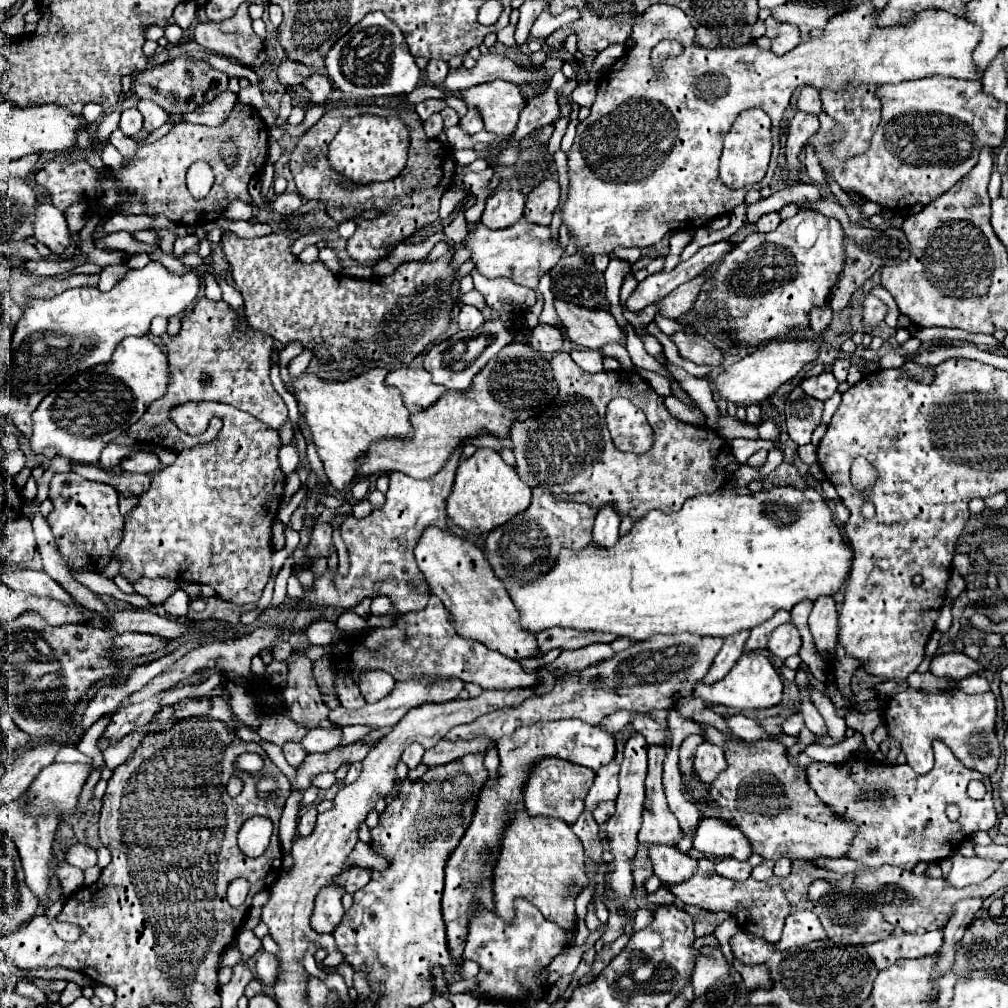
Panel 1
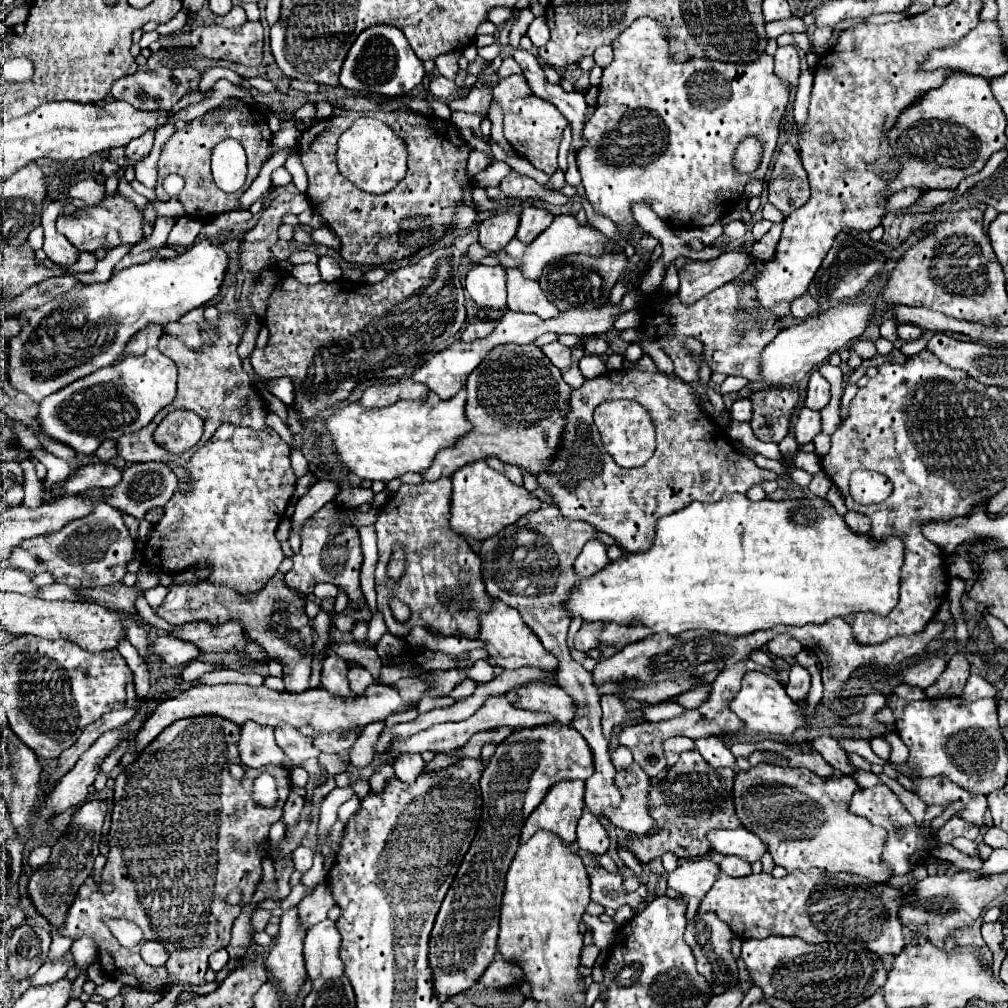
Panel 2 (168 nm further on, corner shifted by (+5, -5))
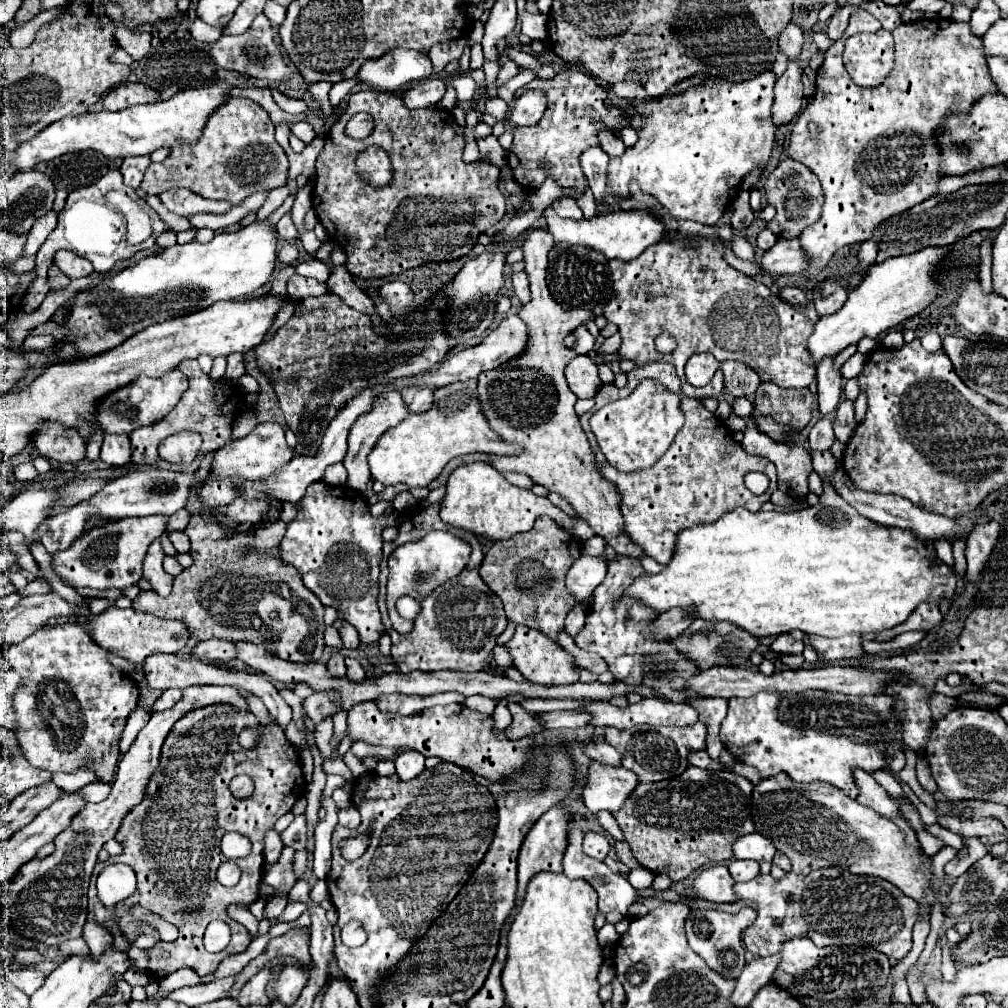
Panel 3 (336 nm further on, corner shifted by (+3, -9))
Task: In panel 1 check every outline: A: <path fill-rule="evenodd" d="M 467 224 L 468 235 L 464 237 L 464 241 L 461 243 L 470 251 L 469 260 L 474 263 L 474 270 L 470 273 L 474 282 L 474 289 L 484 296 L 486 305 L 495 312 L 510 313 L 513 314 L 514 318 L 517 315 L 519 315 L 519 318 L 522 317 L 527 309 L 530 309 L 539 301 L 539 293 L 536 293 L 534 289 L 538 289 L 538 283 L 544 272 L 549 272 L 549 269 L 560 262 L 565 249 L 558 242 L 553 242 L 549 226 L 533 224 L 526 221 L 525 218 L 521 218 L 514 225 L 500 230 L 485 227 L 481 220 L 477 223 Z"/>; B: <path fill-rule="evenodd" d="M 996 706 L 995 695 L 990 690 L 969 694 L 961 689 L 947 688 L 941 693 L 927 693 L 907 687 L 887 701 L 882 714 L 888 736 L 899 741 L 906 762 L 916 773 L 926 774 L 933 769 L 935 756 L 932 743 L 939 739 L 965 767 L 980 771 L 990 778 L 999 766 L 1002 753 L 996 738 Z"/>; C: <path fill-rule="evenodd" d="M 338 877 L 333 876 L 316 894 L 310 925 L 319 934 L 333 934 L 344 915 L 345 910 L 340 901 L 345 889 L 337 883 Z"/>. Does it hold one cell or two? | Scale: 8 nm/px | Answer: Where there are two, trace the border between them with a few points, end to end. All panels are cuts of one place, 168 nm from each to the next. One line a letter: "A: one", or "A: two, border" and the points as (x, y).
A: two, border (474, 270), (489, 278), (498, 276), (509, 277), (533, 289)
B: one
C: one

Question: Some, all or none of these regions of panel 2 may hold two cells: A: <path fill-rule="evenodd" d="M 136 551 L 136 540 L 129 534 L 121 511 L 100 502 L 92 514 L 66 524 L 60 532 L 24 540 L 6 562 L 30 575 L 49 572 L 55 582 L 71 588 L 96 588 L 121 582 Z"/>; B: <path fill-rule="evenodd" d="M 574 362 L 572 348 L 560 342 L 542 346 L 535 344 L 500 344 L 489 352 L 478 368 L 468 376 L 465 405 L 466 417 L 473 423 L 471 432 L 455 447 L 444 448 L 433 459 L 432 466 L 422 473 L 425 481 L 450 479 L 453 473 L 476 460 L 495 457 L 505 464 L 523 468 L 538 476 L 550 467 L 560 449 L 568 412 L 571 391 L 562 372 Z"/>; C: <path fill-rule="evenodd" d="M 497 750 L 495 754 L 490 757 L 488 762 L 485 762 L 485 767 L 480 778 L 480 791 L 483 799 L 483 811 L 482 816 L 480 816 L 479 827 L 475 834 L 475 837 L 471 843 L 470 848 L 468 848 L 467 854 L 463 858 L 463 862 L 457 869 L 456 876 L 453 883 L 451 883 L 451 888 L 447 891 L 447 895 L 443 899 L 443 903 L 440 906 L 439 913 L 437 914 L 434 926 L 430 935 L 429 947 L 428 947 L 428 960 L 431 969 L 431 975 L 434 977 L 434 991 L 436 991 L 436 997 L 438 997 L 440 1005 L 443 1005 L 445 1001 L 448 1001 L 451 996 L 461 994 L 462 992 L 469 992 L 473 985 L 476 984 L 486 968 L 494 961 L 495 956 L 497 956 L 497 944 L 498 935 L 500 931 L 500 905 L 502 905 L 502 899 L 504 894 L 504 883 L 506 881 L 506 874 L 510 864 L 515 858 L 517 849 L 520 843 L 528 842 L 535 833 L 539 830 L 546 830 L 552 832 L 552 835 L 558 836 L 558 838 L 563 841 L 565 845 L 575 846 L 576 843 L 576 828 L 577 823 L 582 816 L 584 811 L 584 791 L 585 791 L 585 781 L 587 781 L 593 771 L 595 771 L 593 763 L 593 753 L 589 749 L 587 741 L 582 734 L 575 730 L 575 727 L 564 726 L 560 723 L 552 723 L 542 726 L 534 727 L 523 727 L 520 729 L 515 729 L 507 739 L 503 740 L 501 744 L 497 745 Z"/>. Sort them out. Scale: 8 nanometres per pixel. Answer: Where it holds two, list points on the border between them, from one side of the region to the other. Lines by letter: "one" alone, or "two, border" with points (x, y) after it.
A: one
B: two, border (542, 348), (546, 357), (561, 372)
C: two, border (584, 781), (579, 779), (562, 779), (557, 781), (524, 821), (519, 835), (520, 842)

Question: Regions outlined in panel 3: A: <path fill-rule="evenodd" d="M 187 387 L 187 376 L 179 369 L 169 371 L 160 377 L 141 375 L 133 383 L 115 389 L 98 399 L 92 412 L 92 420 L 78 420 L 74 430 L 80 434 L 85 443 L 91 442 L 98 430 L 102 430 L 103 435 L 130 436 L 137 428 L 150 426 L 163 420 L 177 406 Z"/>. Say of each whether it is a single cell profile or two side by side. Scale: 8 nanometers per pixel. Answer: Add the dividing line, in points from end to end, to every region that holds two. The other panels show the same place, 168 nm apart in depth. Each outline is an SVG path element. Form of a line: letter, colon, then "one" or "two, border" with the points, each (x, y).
A: one

